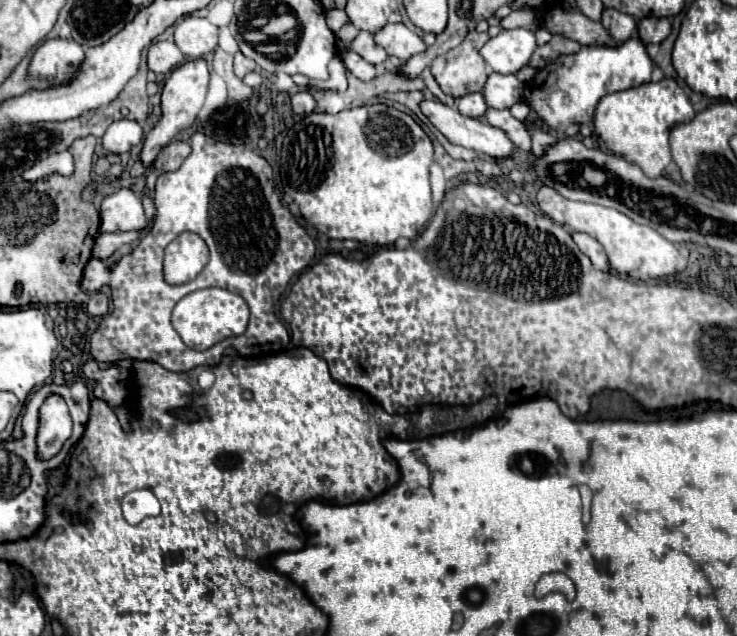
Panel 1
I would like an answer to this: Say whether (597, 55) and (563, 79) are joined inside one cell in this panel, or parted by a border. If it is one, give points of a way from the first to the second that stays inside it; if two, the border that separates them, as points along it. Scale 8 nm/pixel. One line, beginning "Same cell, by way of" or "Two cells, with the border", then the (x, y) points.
Same cell, by way of (580, 73)

